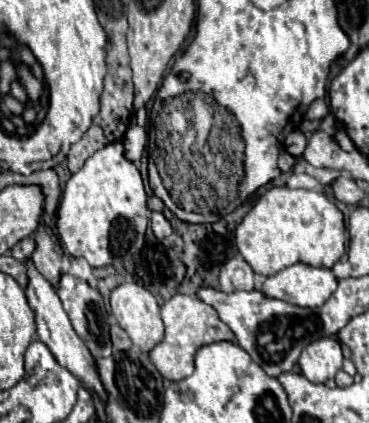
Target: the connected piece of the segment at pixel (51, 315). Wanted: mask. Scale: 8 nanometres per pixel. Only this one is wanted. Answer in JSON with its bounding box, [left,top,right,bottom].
[27,260,107,402]

